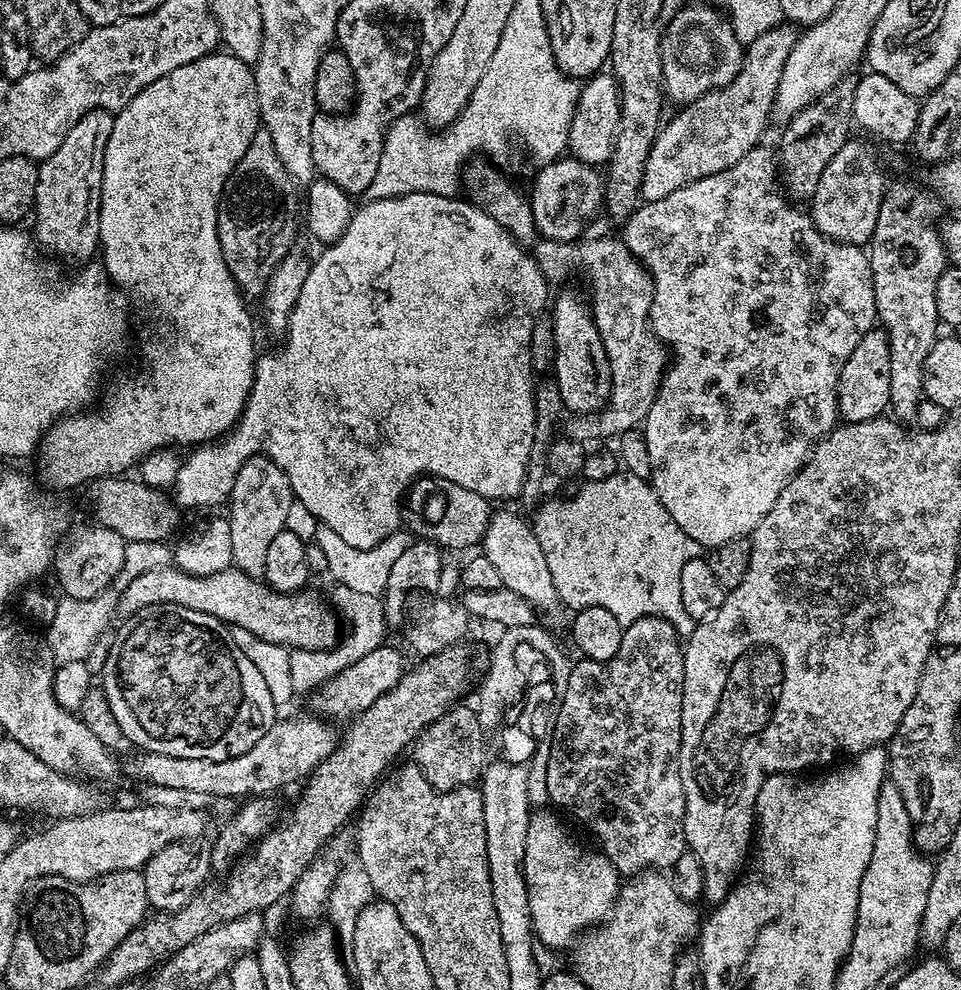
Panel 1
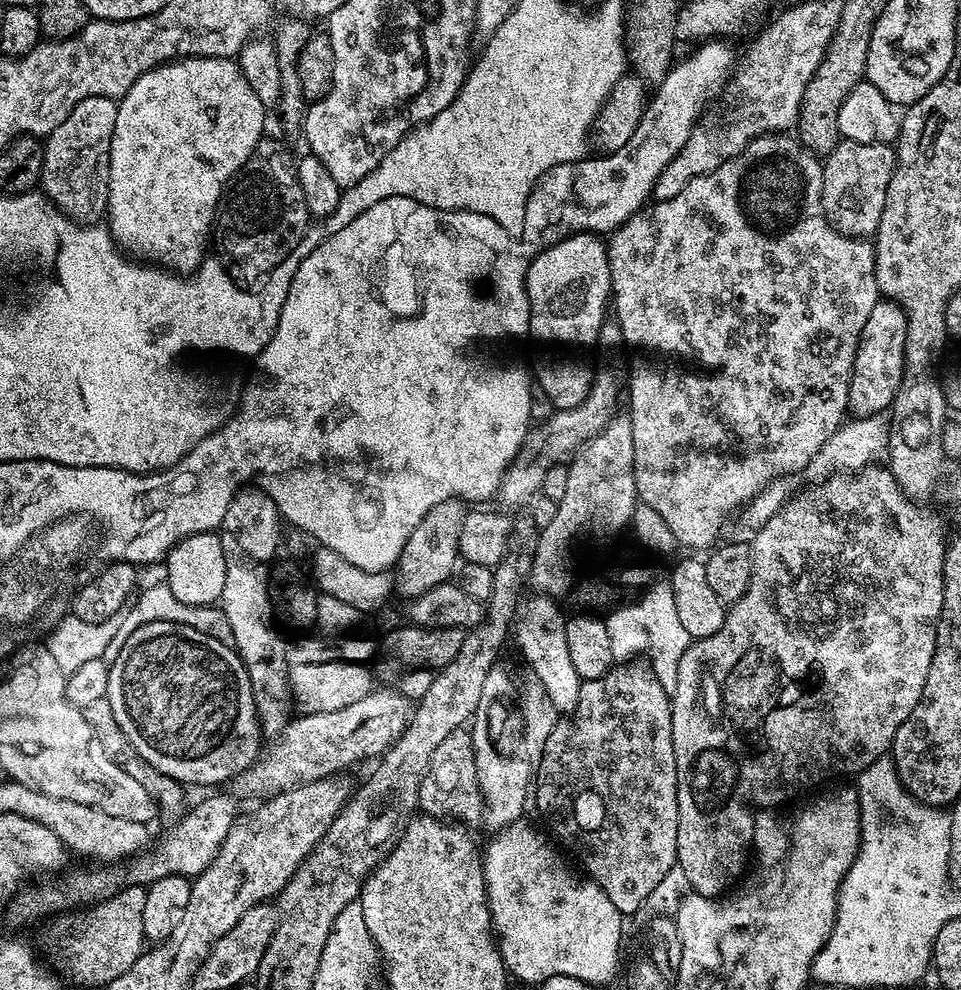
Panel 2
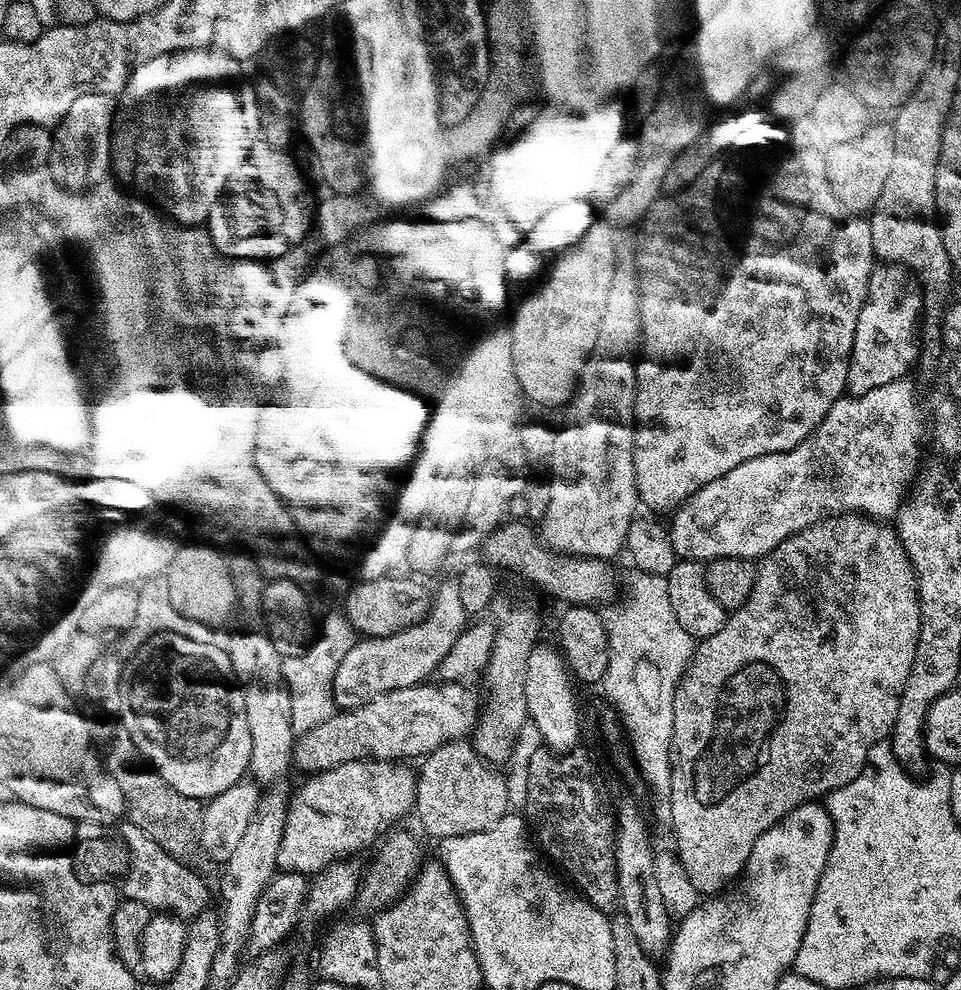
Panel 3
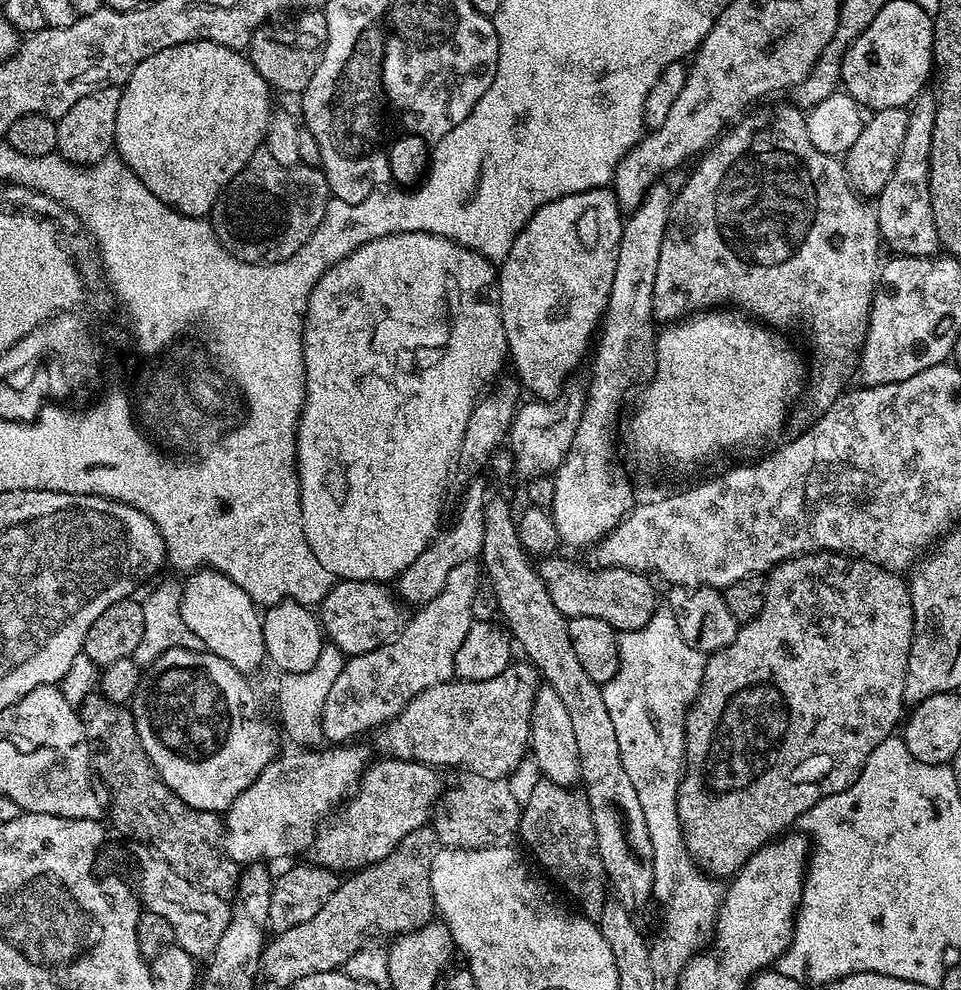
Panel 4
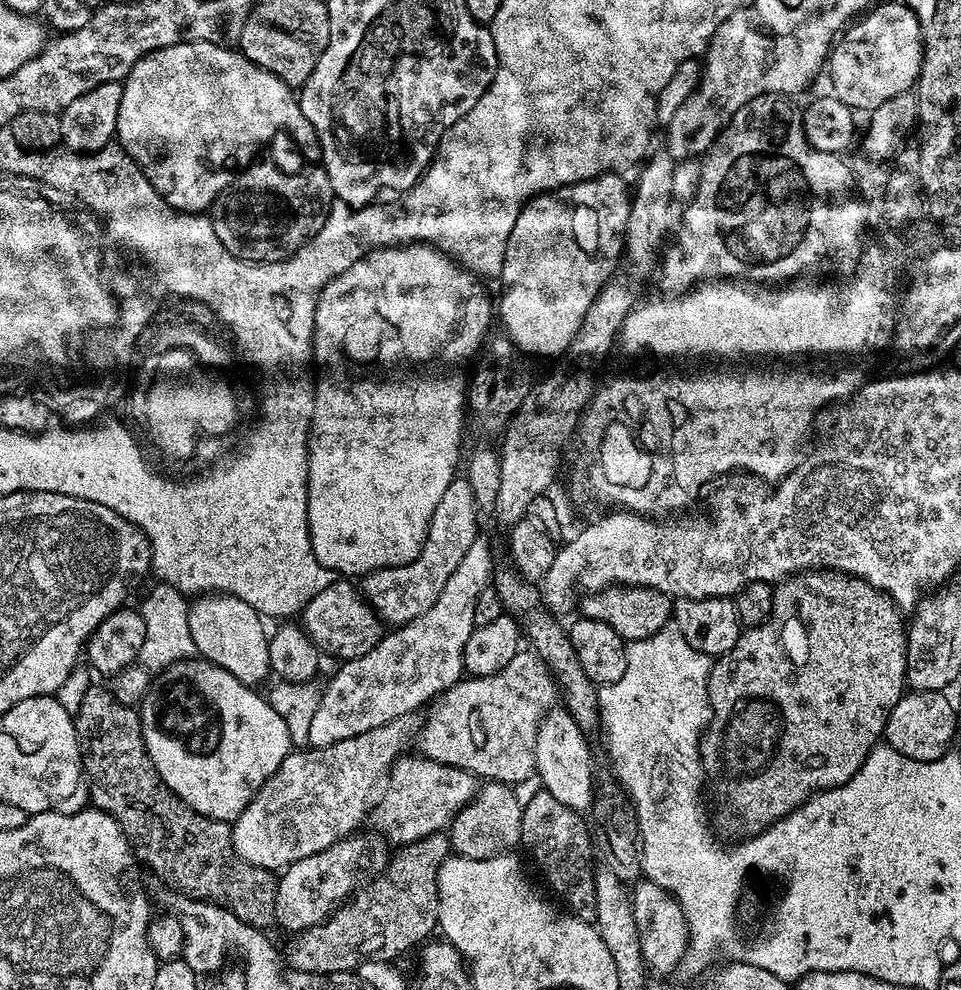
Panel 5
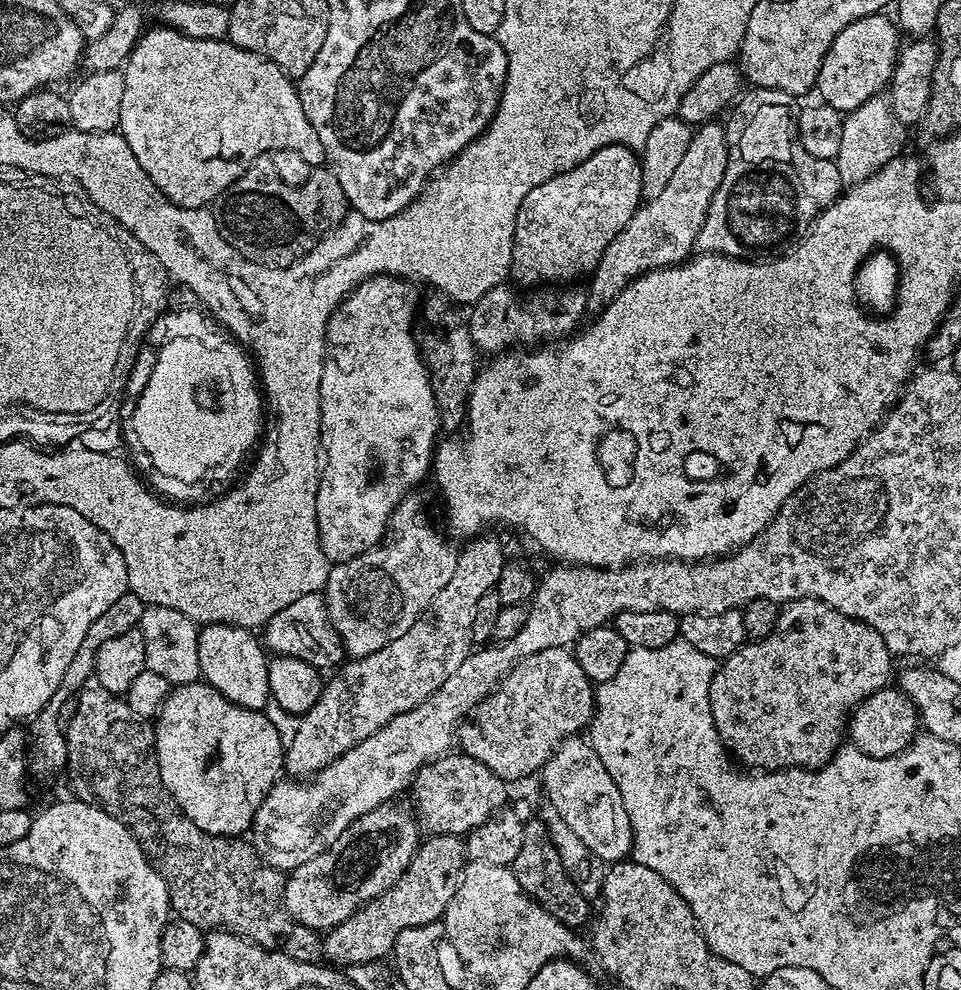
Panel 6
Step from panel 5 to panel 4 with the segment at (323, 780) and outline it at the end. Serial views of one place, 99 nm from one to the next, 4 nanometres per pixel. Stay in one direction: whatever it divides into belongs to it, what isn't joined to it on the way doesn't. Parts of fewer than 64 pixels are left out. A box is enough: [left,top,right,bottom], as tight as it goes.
[222,746,366,866]

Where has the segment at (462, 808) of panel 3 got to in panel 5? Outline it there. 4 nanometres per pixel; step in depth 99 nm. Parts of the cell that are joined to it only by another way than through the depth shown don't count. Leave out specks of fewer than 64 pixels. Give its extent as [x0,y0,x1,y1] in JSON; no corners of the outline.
[446,782,522,858]

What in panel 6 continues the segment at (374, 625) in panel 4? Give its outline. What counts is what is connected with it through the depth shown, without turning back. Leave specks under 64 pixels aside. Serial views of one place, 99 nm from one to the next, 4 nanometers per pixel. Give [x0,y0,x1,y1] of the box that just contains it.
[262,592,346,670]

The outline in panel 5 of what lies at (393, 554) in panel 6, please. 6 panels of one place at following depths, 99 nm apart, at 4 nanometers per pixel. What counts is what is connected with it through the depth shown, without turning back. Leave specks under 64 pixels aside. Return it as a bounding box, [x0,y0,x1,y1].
[362,478,478,625]

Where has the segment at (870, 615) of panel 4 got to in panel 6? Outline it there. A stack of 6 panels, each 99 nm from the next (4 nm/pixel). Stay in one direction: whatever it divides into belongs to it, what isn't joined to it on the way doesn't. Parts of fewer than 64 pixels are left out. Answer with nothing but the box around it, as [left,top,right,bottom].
[710,598,894,770]

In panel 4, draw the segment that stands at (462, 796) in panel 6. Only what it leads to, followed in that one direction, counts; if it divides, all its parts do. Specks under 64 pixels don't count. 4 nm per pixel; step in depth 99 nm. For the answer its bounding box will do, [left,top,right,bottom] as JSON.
[310,759,442,874]

